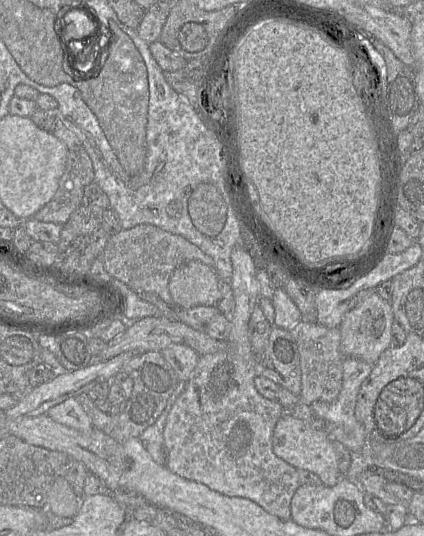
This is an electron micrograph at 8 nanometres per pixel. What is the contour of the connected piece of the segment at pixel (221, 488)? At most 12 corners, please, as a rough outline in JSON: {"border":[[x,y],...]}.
{"border":[[230,257],[222,350],[167,417],[165,465],[290,520],[301,482],[277,457],[286,411],[254,384],[253,259]]}

